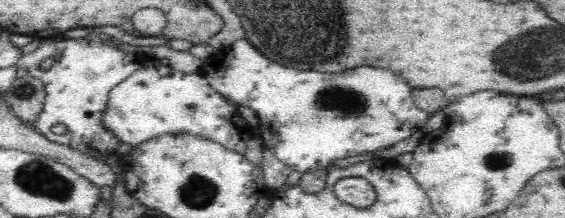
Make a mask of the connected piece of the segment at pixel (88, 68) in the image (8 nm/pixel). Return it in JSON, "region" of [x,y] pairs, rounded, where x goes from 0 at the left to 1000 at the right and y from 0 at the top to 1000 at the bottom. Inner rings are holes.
{"region":[[[168,165],[166,174],[168,183],[161,179],[154,202],[147,193],[149,179],[112,174],[108,188],[97,183],[90,202],[71,206],[58,239],[41,248],[32,275],[30,303],[34,312],[46,312],[55,335],[55,349],[67,358],[80,390],[81,436],[74,500],[60,550],[57,583],[94,656],[119,665],[143,702],[163,706],[172,725],[182,729],[186,716],[191,720],[196,706],[207,702],[205,683],[209,683],[214,656],[200,610],[186,601],[177,569],[177,541],[186,505],[193,422],[200,413],[202,394],[218,376],[230,339],[253,307],[258,252],[251,252],[246,239],[221,239],[221,229],[211,229],[204,211],[186,202],[184,174],[182,193],[179,193],[179,170]],[[87,266],[94,275],[94,294],[83,321],[73,312],[73,294],[80,275],[87,275]]]}

